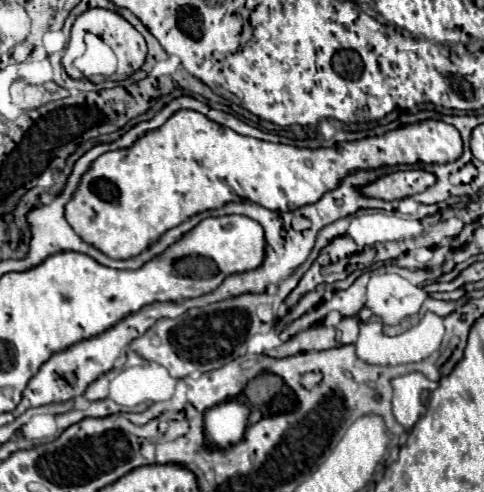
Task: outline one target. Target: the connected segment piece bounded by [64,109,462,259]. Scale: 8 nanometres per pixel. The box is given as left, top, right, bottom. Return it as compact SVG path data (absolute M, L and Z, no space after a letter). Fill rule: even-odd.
M190 109L176 111L164 125L146 135L138 137L132 147L116 149L100 155L90 169L82 175L78 189L72 199L64 205L64 217L74 233L106 253L112 259L128 259L142 253L160 233L168 231L172 225L180 225L188 217L218 209L228 201L254 201L272 211L292 211L308 203L316 203L328 189L334 189L344 175L356 169L376 169L382 165L402 165L402 163L448 163L460 157L462 139L456 127L426 119L416 121L376 137L364 137L360 141L344 141L334 147L320 149L300 149L284 143L260 141L254 137L244 137L228 127L210 121L206 115Z

